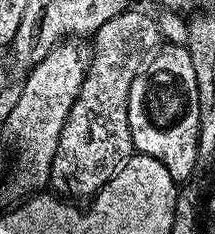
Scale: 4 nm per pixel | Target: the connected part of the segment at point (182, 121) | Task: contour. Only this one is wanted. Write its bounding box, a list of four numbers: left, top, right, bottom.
[128,42,198,182]

